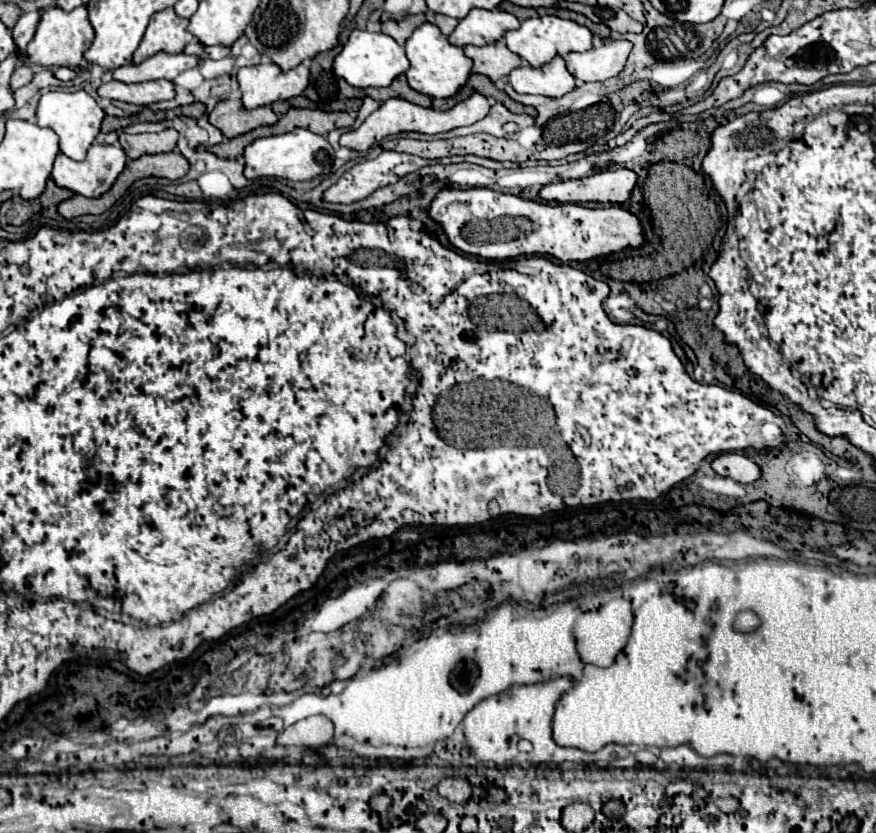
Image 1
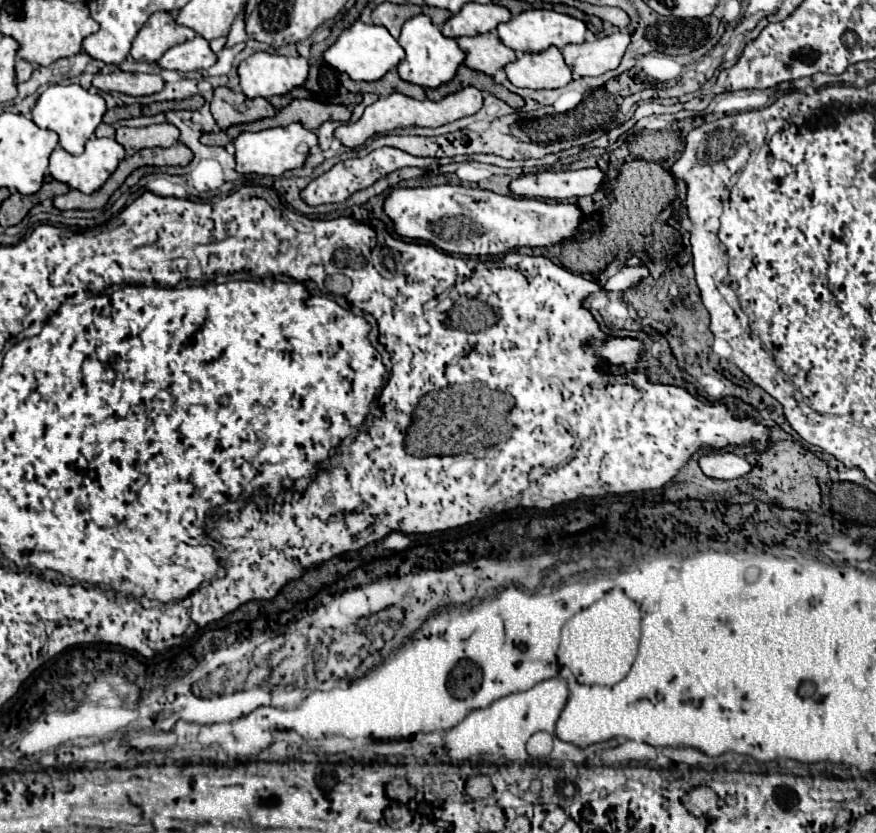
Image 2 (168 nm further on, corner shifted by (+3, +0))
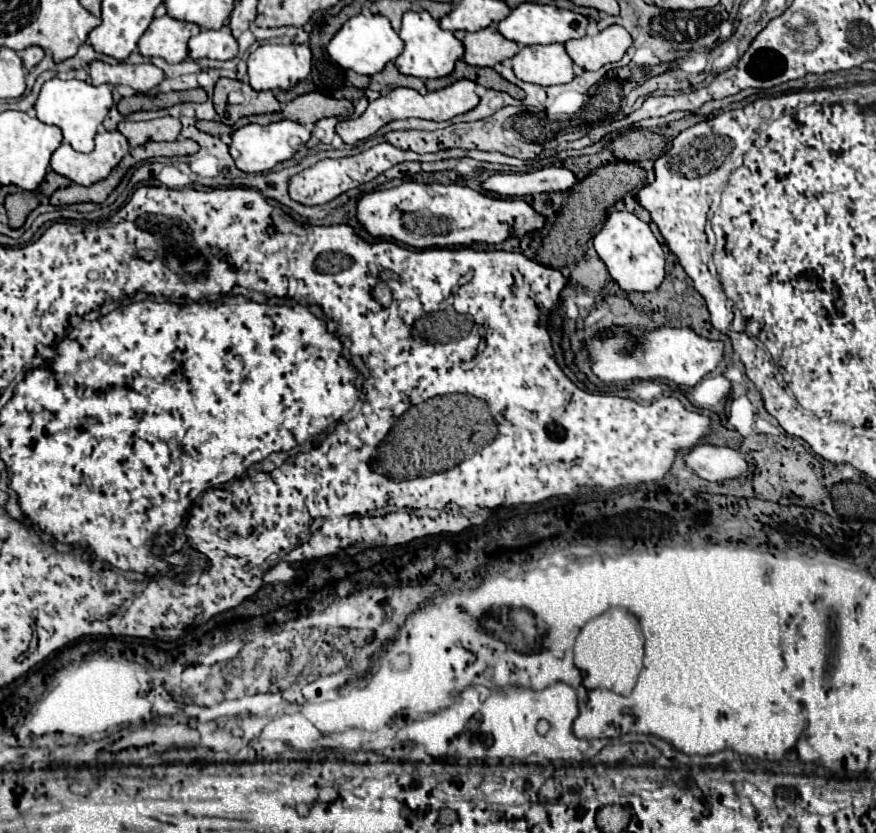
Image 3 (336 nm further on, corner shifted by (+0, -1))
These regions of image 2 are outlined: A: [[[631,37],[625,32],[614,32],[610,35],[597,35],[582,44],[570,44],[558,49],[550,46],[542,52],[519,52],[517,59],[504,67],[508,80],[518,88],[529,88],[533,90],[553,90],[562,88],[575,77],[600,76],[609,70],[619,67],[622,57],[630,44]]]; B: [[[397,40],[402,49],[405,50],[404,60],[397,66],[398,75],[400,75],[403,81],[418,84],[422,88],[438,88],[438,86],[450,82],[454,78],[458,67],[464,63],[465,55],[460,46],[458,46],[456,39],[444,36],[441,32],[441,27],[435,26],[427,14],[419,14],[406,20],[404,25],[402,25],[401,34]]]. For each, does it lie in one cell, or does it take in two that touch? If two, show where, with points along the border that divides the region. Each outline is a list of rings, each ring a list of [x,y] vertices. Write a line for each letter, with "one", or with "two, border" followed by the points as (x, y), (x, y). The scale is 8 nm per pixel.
A: two, border (561, 49), (561, 56), (574, 77)
B: one

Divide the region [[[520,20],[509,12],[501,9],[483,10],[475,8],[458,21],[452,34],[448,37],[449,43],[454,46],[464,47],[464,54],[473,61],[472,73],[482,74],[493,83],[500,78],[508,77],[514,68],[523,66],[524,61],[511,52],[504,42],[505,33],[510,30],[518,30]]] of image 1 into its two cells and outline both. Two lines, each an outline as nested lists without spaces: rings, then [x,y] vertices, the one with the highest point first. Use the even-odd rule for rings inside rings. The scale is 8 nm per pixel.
[[[475,8],[458,21],[449,43],[454,46],[487,46],[504,39],[505,33],[518,30],[520,20],[501,9],[483,10]]]
[[[504,39],[487,46],[464,46],[464,54],[473,61],[472,73],[482,74],[493,83],[524,64],[520,56],[507,48]]]

